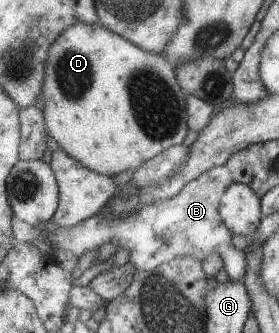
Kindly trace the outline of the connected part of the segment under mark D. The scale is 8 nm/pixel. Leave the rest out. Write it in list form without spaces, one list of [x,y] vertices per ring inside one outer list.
[[[77,22],[50,45],[41,94],[47,134],[84,168],[112,177],[138,168],[171,146],[181,145],[189,130],[186,94],[167,57],[145,52],[101,24]]]

